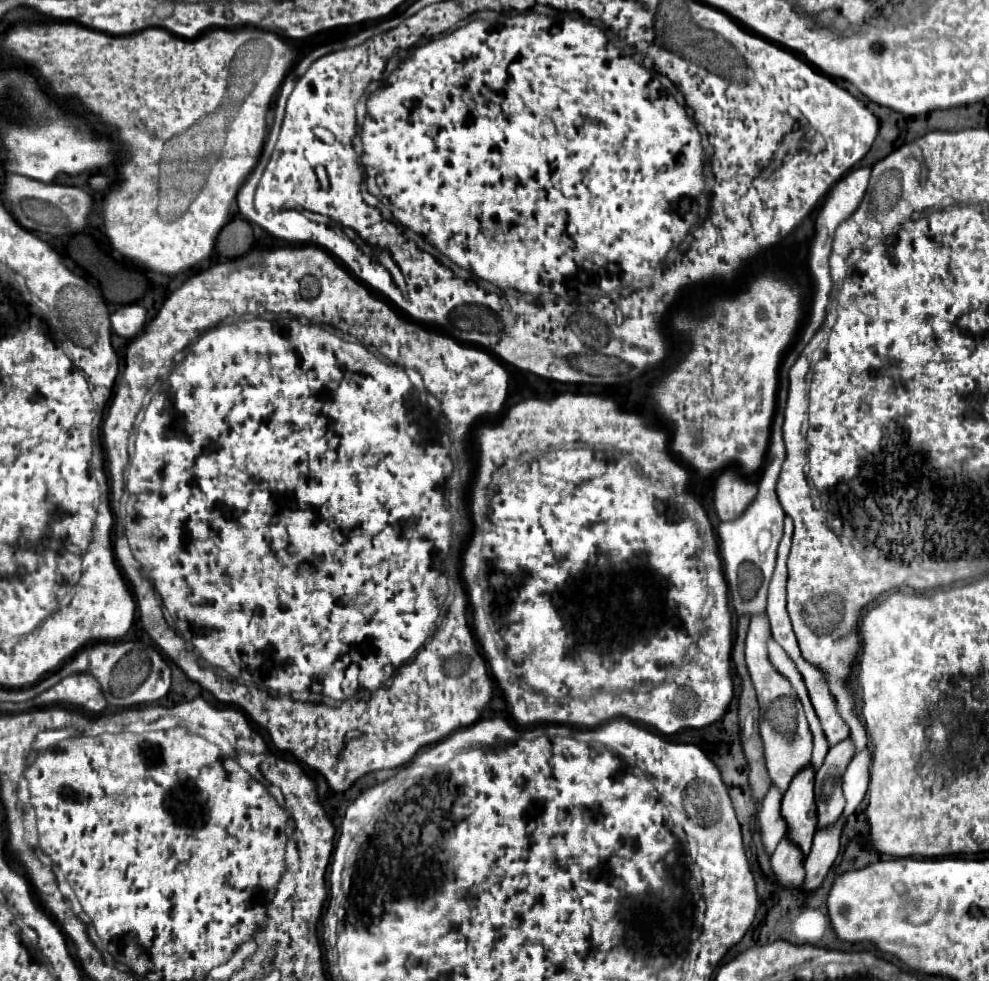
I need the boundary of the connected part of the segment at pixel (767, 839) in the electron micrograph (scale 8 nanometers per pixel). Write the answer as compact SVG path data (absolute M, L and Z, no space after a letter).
M773 787L765 795L757 813L757 829L767 855L771 855L777 843L785 837L785 821L781 823L781 799L777 797L777 789Z

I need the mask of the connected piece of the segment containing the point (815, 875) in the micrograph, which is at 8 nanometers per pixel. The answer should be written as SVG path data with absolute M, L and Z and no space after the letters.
M839 819L837 825L833 825L833 829L829 829L829 833L815 833L811 853L805 859L803 889L807 893L815 891L823 883L829 867L833 865L833 861L839 853L839 835L841 835L843 823L845 823L845 819Z

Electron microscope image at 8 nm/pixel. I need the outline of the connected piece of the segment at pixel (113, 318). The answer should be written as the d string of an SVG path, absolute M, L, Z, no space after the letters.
M127 305L127 307L118 308L110 315L110 323L114 334L131 339L137 333L141 333L141 329L145 327L147 313L139 305Z

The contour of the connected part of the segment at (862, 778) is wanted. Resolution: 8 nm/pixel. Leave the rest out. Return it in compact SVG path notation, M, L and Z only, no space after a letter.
M863 749L857 757L853 757L853 761L849 763L847 771L841 777L843 797L845 797L843 817L849 817L867 793L867 787L869 787L869 761L871 761L871 753L869 753L869 749Z

